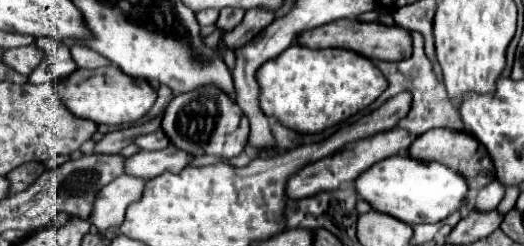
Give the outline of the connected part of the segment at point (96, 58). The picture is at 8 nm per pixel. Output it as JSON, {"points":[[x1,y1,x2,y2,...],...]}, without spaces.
{"points":[[71,46,71,54,73,54,73,60,77,62,79,68,97,68,97,66,107,66,111,64,105,56,99,56,99,52,91,50,89,46]]}

